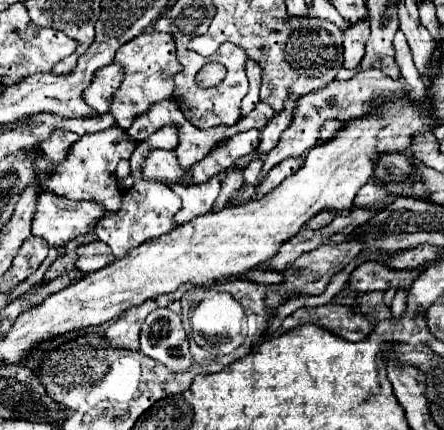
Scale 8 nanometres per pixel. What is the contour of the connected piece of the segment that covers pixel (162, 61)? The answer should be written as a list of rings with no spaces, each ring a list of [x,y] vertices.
[[[156,30],[136,36],[132,44],[124,44],[124,48],[116,52],[116,62],[126,68],[126,74],[124,74],[124,82],[120,90],[112,98],[110,112],[116,116],[116,126],[122,130],[128,130],[138,116],[150,110],[152,104],[172,98],[174,76],[176,72],[180,72],[182,66],[176,58],[176,46],[172,36],[166,32],[156,32]]]

